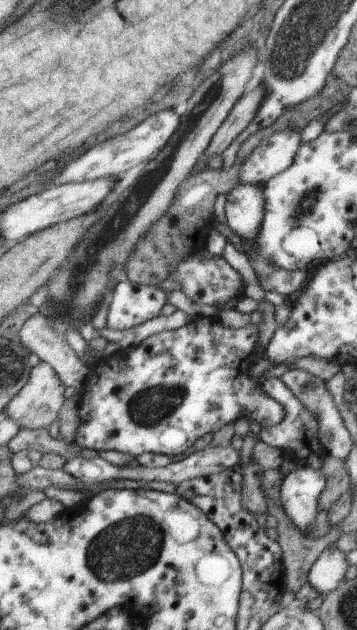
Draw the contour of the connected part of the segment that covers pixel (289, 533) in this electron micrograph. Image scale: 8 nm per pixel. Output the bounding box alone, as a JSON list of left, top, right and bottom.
[265,495,339,592]

